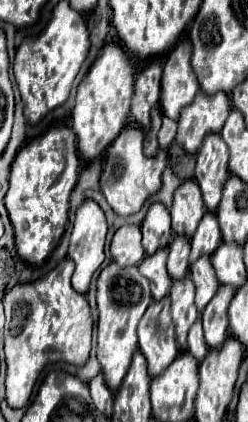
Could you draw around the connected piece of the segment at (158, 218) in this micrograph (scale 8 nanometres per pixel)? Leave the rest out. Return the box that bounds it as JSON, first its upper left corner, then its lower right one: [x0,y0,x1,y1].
[142,204,172,254]

